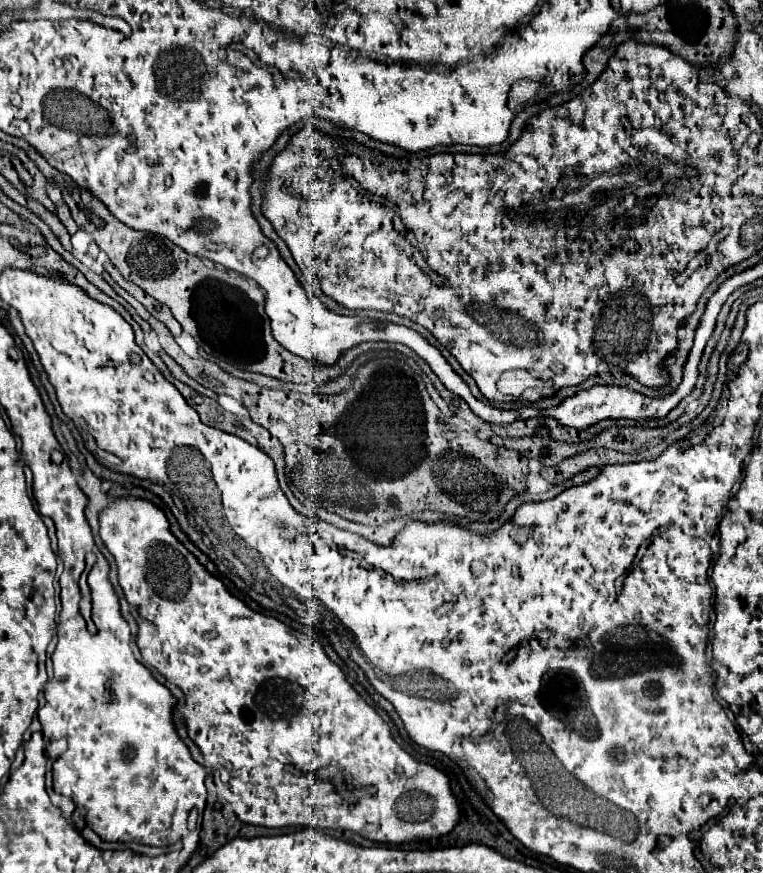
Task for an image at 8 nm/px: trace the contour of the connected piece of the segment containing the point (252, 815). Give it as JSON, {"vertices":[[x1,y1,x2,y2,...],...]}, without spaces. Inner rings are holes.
{"vertices":[[129,498,129,500,115,500,105,512,99,514,101,530,99,536,107,550,113,554,117,568,119,568,119,584,125,592,127,602,135,608,135,618,139,624,139,636,137,636,137,646,143,654,143,658,155,666,169,682,177,684,183,694,185,694,185,724,189,730,189,738,201,748,205,760,217,760,217,770,225,770,229,774,229,780,223,788,219,788,221,796,233,806,235,814,255,826,267,826,267,828,285,828,285,826,309,826,317,830,353,830,359,832,361,836,375,840,375,842,387,842,387,844,401,844,401,842,413,842,413,840,427,840,427,838,439,838,447,832,453,830,453,826,459,820,459,806,455,796,451,794,449,788,449,778,429,766,429,764,419,764,413,760,393,738,389,732,389,726,383,722,383,718,365,702,361,696,353,690,353,686,345,680,341,668,333,664,327,654,323,652,323,646,319,640,313,640,301,632,295,632,281,624,279,620,271,616,263,616,247,608,241,600,231,596,223,582,211,576,199,562,197,558,171,534,169,522,165,514,153,506,147,500,139,498],[317,746,323,746,323,756,325,756,325,766,335,766,345,772,345,788,347,794,335,792,335,786,331,780,319,780,317,782]]}

